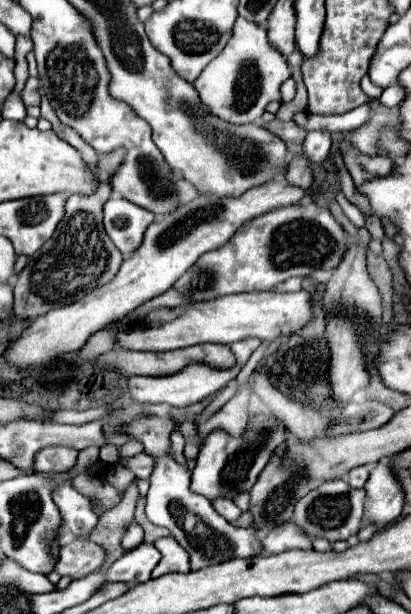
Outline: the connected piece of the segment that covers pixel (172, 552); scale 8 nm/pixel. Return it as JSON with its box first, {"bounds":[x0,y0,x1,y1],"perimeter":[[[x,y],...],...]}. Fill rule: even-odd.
{"bounds":[153,538,189,578],"perimeter":[[[161,538],[155,542],[155,546],[161,552],[161,560],[153,570],[153,578],[159,578],[163,574],[169,572],[189,572],[189,556],[187,552],[177,544],[177,540],[169,538]]]}

